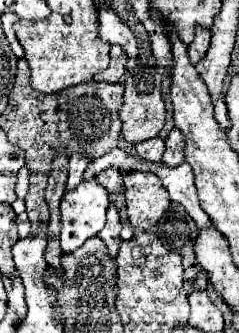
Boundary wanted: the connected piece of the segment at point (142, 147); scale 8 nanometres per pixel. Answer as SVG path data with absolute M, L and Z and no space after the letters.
M154 137L154 139L148 139L144 143L136 143L134 145L138 157L142 157L144 161L152 161L152 163L158 163L162 153L164 153L164 141L160 137Z

